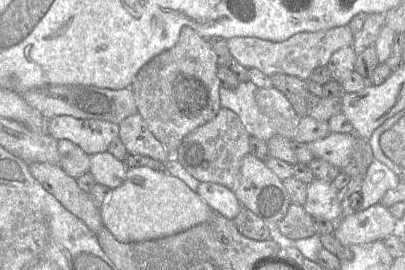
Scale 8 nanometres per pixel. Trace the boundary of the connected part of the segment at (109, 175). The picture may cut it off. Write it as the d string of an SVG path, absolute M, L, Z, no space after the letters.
M109 152L96 153L90 156L89 172L96 183L111 189L117 188L124 182L127 166Z

